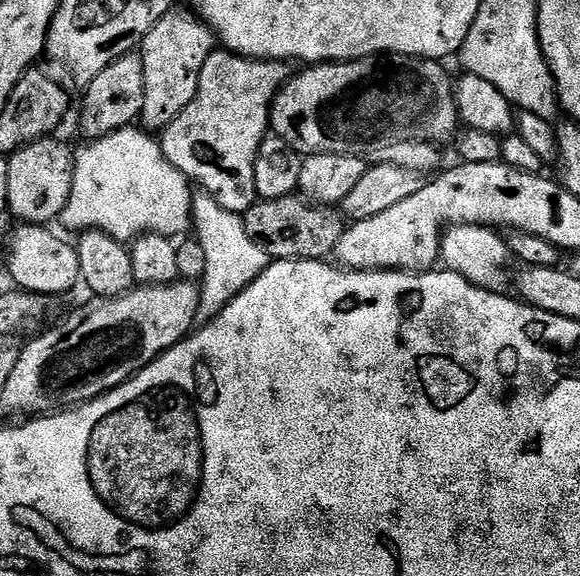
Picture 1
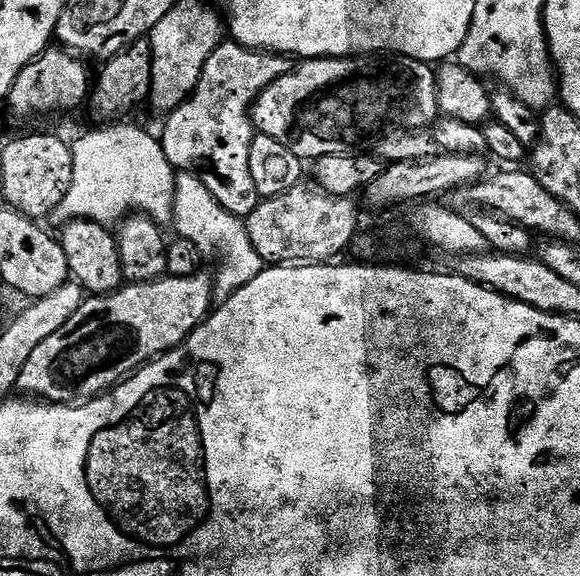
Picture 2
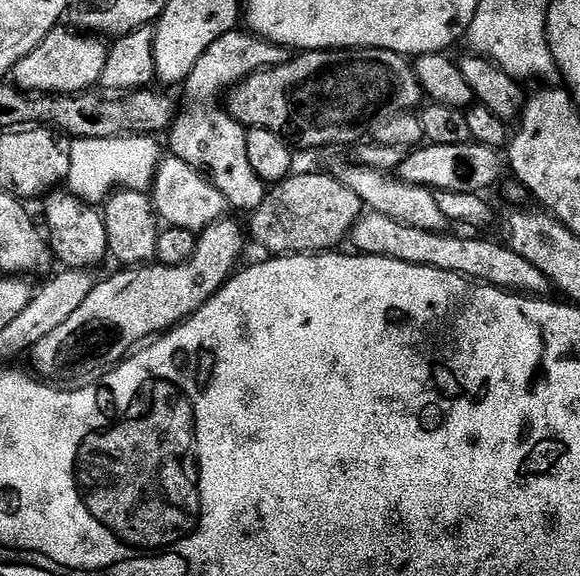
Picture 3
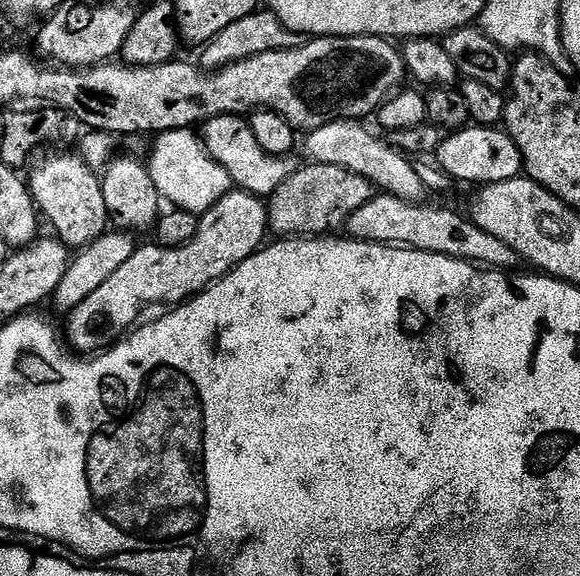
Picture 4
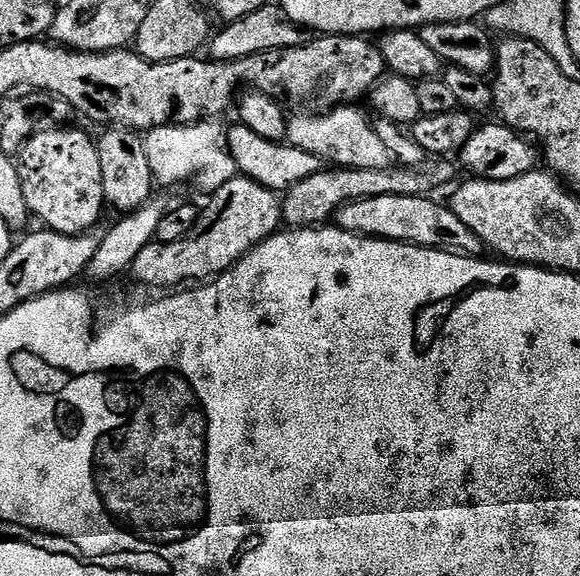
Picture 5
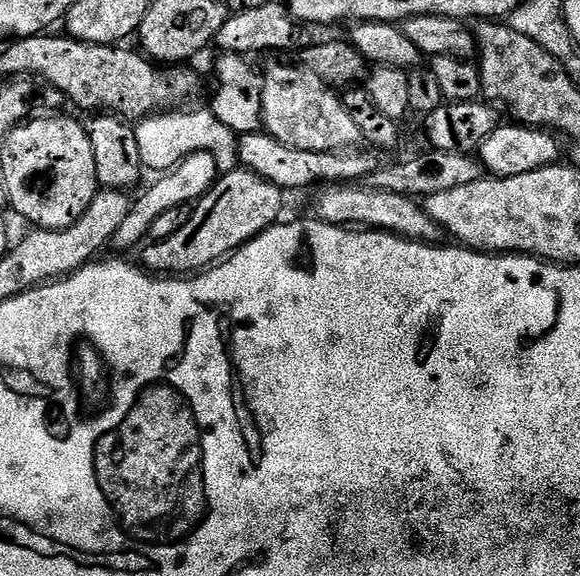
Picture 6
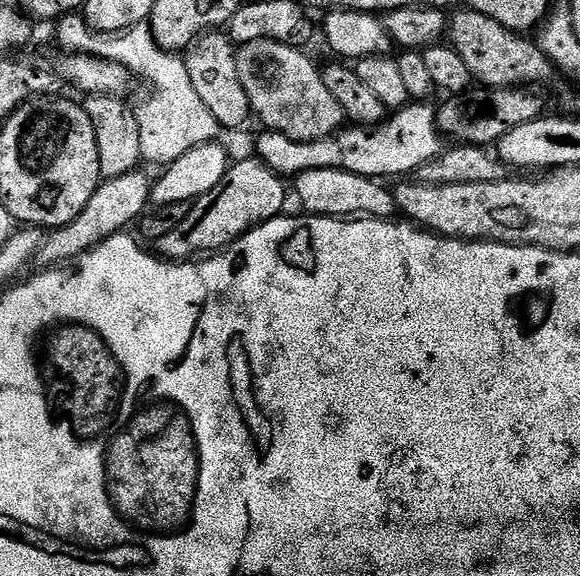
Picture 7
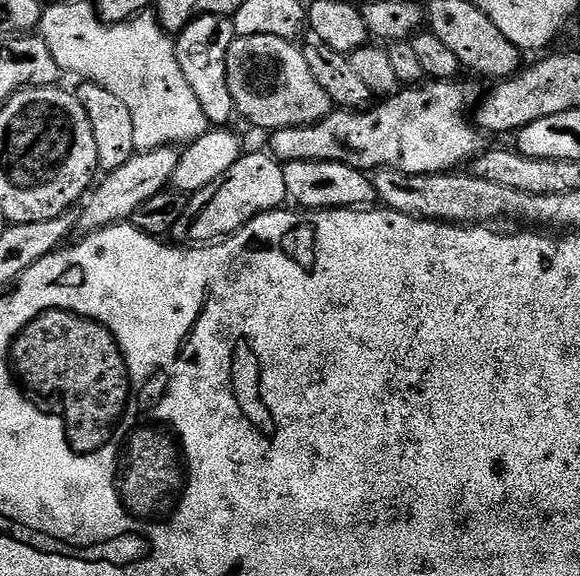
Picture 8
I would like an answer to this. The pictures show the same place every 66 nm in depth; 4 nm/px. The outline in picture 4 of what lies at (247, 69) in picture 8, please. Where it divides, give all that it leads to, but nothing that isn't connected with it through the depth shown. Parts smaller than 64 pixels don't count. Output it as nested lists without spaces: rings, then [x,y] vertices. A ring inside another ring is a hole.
[[[335,120],[333,124],[307,133],[308,152],[312,155],[309,157],[318,164],[337,164],[361,172],[377,189],[385,193],[403,196],[412,203],[425,201],[428,187],[416,175],[409,157],[386,145],[383,139],[375,140],[364,126],[355,120]]]

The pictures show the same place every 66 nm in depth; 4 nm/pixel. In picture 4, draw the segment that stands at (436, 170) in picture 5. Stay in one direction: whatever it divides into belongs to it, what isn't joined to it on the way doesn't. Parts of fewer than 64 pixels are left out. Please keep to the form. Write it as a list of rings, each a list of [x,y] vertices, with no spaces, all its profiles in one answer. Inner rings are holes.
[[[308,162],[305,168],[297,167],[267,197],[268,226],[280,238],[323,238],[336,234],[347,225],[350,214],[358,206],[366,206],[378,189],[361,172],[343,168],[337,164],[318,164]]]

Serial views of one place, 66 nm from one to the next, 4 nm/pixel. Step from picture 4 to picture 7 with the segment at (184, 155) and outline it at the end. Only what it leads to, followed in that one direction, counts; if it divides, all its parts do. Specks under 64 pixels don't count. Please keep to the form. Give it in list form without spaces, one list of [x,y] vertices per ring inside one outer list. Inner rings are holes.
[[[73,14],[70,16],[61,16],[58,23],[55,25],[56,28],[56,40],[61,44],[65,49],[63,50],[68,54],[87,54],[90,56],[100,56],[103,60],[113,60],[114,62],[118,62],[122,66],[126,66],[129,72],[132,73],[133,77],[145,80],[146,83],[152,87],[152,97],[149,98],[148,101],[145,102],[144,105],[139,105],[138,115],[140,118],[140,137],[142,138],[142,157],[145,161],[148,160],[152,164],[160,164],[159,166],[167,165],[169,162],[177,160],[178,158],[182,158],[182,154],[186,154],[186,150],[194,150],[194,146],[202,146],[203,144],[210,144],[218,141],[222,147],[226,150],[226,154],[228,155],[229,161],[235,162],[237,164],[241,164],[242,162],[246,162],[247,160],[253,159],[256,156],[256,136],[253,133],[248,133],[248,130],[241,130],[239,128],[226,128],[220,125],[218,122],[218,118],[214,118],[214,114],[210,114],[210,110],[206,110],[206,105],[203,104],[202,98],[198,98],[198,90],[194,90],[194,82],[190,82],[190,74],[188,73],[188,68],[184,64],[183,59],[177,53],[168,52],[162,46],[158,46],[158,42],[154,38],[154,34],[152,33],[151,27],[147,23],[139,24],[138,26],[134,26],[133,28],[127,28],[125,32],[119,34],[105,34],[102,32],[96,32],[90,25],[85,22],[83,15]]]

